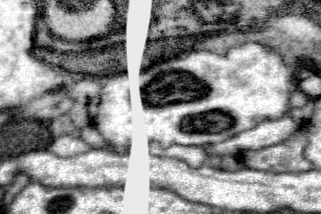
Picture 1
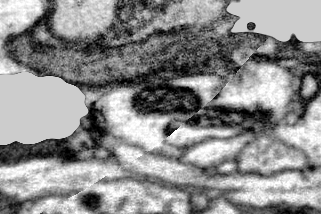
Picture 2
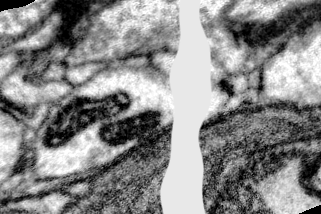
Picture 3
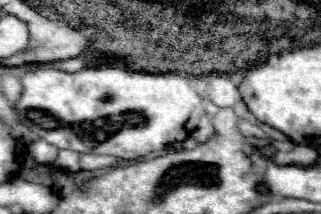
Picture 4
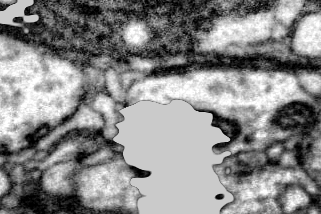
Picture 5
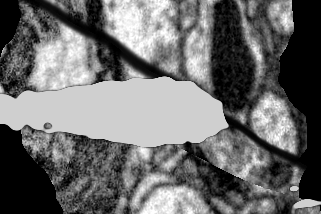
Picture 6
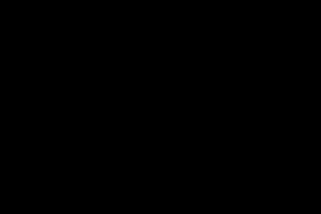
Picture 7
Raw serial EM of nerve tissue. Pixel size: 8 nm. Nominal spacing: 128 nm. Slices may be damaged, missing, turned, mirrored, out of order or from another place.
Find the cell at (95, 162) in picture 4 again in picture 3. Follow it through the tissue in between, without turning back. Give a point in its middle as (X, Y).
(18, 89)

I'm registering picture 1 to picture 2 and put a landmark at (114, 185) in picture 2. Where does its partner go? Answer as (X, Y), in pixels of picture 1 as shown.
(93, 193)

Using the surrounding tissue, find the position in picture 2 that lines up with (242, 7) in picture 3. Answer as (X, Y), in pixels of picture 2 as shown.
(49, 181)

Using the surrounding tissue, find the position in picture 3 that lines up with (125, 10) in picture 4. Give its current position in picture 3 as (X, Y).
(145, 209)

